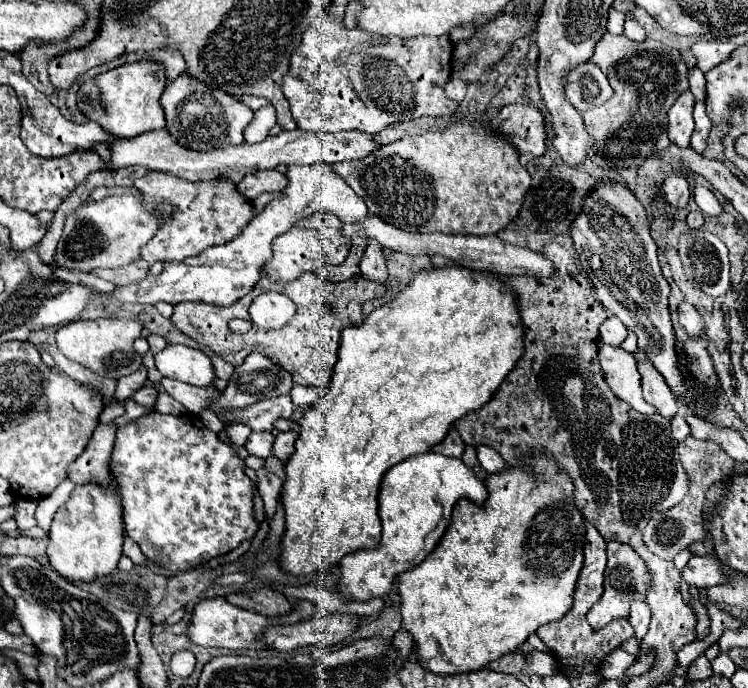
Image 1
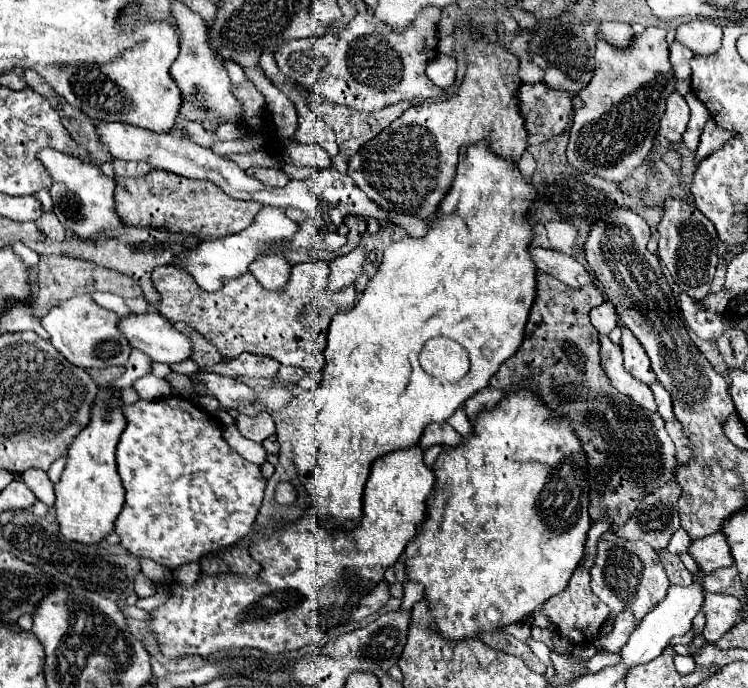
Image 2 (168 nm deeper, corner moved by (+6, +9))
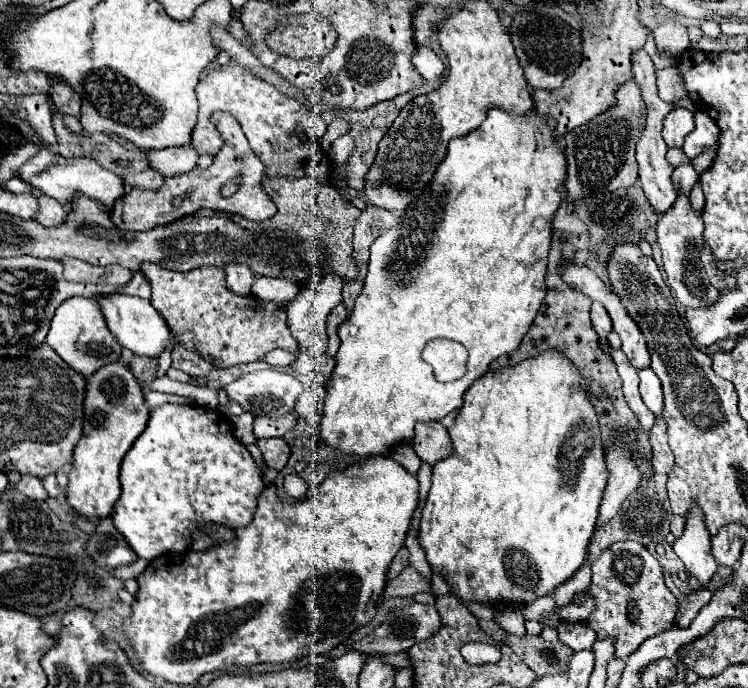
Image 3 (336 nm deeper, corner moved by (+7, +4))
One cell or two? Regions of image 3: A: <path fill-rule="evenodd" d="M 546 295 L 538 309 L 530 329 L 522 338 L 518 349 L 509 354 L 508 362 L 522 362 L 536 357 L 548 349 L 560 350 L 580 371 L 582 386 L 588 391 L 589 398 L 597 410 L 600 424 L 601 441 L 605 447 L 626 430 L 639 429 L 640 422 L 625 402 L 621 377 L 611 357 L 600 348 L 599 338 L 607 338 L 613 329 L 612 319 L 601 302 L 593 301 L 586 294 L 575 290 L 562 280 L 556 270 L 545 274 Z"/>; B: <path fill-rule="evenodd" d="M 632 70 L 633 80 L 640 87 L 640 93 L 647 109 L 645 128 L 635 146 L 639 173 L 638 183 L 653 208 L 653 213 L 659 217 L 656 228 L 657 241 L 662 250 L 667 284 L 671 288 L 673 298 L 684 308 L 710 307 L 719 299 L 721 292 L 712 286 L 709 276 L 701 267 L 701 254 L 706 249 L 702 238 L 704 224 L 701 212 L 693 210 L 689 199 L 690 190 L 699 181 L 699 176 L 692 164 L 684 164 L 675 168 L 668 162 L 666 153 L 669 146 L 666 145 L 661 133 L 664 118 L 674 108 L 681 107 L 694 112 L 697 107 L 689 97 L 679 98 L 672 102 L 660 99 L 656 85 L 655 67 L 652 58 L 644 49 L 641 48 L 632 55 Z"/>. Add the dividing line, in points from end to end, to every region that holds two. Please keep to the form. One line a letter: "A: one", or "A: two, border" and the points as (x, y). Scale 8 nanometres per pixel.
A: two, border (593, 301), (590, 305), (589, 315), (593, 329), (599, 337)
B: two, border (675, 168), (671, 177), (678, 187), (679, 195), (672, 207), (659, 217)

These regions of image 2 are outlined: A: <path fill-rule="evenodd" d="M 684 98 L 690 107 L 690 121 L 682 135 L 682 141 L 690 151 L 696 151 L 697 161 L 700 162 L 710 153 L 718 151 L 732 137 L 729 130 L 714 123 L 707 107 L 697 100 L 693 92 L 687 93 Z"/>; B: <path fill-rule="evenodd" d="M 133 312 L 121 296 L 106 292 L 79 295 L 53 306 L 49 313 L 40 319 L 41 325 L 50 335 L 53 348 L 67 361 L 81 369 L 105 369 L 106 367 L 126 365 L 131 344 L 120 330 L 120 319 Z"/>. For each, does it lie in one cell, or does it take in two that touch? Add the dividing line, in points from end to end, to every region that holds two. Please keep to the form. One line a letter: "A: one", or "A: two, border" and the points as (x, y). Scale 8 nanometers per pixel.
A: two, border (710, 118), (705, 123), (696, 150)
B: two, border (91, 295), (100, 306), (112, 310), (120, 318)

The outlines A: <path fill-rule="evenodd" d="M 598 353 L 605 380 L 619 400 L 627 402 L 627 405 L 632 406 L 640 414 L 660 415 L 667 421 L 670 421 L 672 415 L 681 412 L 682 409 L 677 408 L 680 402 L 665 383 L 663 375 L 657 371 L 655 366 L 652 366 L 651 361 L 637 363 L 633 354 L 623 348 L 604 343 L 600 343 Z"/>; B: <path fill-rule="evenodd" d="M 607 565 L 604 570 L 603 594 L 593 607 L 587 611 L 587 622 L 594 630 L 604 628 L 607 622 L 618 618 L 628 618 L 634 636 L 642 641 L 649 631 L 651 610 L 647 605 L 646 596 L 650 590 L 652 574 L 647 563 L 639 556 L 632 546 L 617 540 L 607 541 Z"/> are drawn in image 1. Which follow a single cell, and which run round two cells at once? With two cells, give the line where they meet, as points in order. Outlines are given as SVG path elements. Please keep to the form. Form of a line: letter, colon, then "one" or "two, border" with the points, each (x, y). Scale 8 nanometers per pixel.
A: two, border (637, 363), (636, 370), (639, 374), (642, 396), (657, 410), (658, 414)
B: two, border (645, 600), (635, 599), (629, 605), (628, 617)

